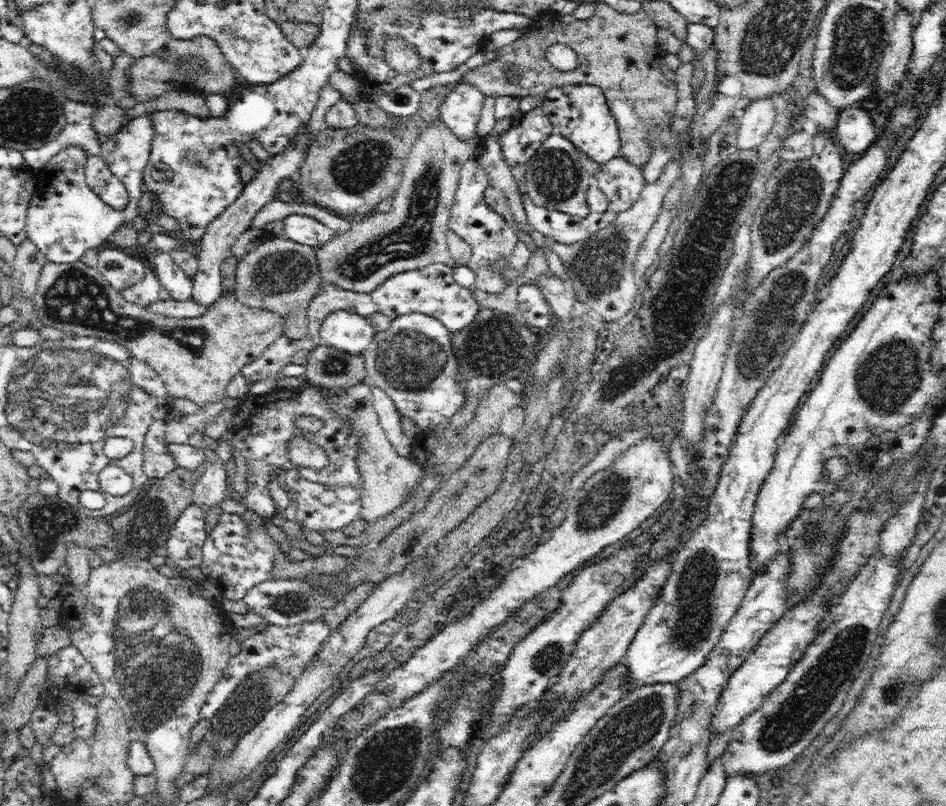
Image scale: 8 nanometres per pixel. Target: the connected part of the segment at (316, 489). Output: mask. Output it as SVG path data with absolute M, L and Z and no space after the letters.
M296 469L286 472L286 483L298 498L298 514L294 521L311 531L339 531L361 515L362 500L358 489L312 483L302 478Z

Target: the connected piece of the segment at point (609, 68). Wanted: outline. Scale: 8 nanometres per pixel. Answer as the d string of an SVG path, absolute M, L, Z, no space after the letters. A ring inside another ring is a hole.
M597 1L595 4L596 12L592 18L589 20L575 19L574 22L570 23L562 22L562 17L559 17L550 8L542 11L534 18L533 23L526 28L521 38L518 38L516 42L512 42L510 45L504 45L500 49L490 48L490 56L484 66L480 66L464 74L462 78L465 79L466 83L478 87L478 90L482 91L482 94L486 98L495 98L504 95L518 96L520 98L535 96L536 98L540 98L541 101L544 98L544 94L550 88L556 88L556 86L576 84L599 86L606 95L610 113L616 119L619 138L622 144L619 154L628 162L634 164L634 166L644 168L650 158L650 154L652 154L652 150L655 148L653 146L654 143L652 143L654 128L670 126L671 118L678 102L675 81L668 80L660 71L659 65L662 63L660 60L662 50L657 44L657 26L644 11L640 10L637 14L627 14L614 10L614 8L601 1ZM555 43L567 44L575 51L579 63L575 70L561 72L555 70L550 65L546 52ZM510 65L514 65L514 67L520 69L520 78L517 82L512 82L505 76L505 69Z

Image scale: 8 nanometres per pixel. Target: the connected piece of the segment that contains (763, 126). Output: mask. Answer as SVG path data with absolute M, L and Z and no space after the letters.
M769 98L752 100L739 114L739 128L736 141L741 150L749 150L752 154L765 139L774 126L775 106Z

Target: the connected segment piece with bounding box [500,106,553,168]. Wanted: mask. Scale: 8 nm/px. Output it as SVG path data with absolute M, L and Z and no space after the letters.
M540 106L523 113L518 126L500 134L505 161L511 168L516 164L525 165L528 159L541 147L553 130L548 116Z

